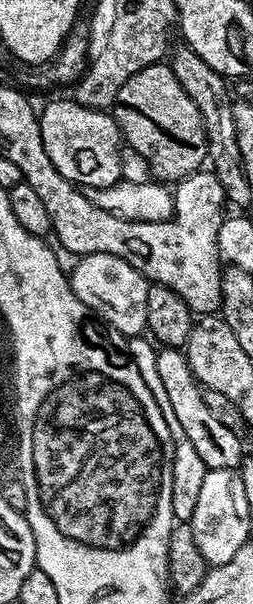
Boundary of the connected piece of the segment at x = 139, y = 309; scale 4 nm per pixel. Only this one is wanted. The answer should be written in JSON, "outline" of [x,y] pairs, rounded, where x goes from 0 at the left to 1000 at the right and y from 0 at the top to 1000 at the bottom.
{"outline":[[[356,419],[320,422],[277,442],[285,493],[324,498],[360,515],[427,536],[462,555],[494,558],[565,556],[585,533],[577,531],[577,485],[593,474],[581,455],[545,452],[514,432],[451,425],[435,419]]]}

